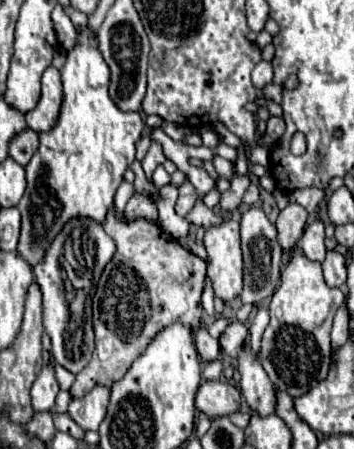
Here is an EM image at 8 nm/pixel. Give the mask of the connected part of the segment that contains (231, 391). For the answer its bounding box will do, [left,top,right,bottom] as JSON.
[194,379,240,419]

